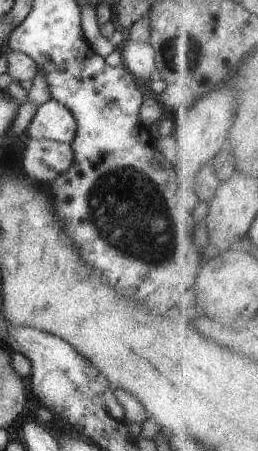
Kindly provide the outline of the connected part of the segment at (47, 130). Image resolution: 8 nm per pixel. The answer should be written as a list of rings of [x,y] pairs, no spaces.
[[[50,99],[38,105],[26,130],[31,138],[45,138],[70,145],[78,129],[79,125],[71,110],[61,102]]]

